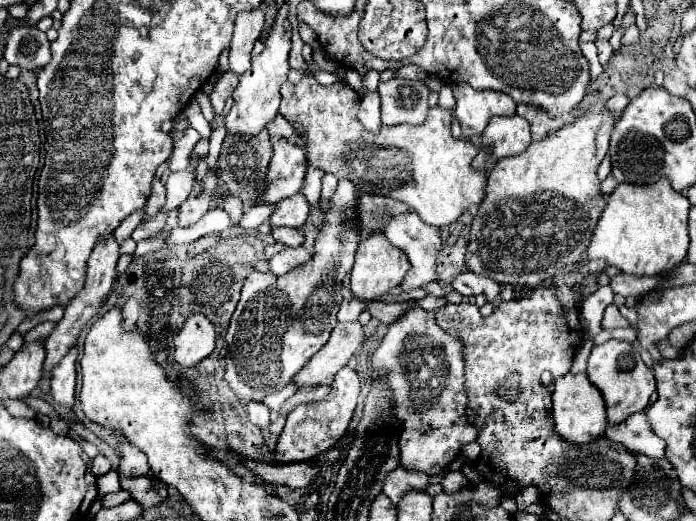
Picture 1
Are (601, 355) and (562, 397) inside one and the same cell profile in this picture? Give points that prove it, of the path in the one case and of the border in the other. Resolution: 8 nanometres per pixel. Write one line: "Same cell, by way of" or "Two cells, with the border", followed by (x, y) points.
Two cells, with the border (595, 343), (591, 354), (588, 356), (586, 372), (589, 381), (599, 389), (603, 396), (608, 426)

